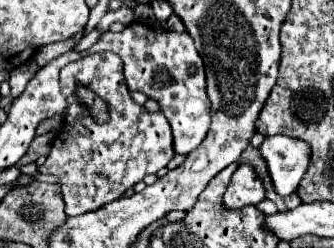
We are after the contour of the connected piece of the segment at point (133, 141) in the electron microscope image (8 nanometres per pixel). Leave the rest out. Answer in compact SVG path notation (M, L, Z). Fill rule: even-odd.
M117 55L85 57L62 68L59 78L61 92L69 99L67 129L65 133L57 133L53 149L47 161L39 167L39 173L49 173L59 179L65 213L75 217L119 199L127 187L133 187L143 181L145 175L163 169L175 153L169 121L161 111L149 113L131 99L121 77L121 59ZM79 85L87 87L105 101L109 121L97 123L91 113L79 105L75 97L75 89Z

